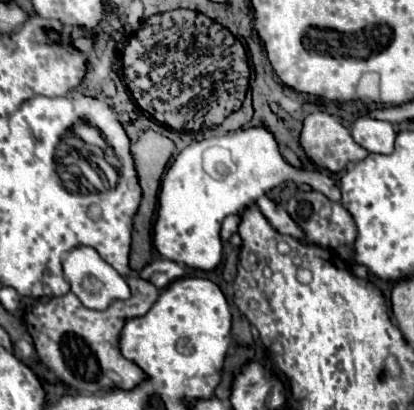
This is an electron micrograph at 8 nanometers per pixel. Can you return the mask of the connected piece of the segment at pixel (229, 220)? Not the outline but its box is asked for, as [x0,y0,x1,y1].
[221,213,241,241]

